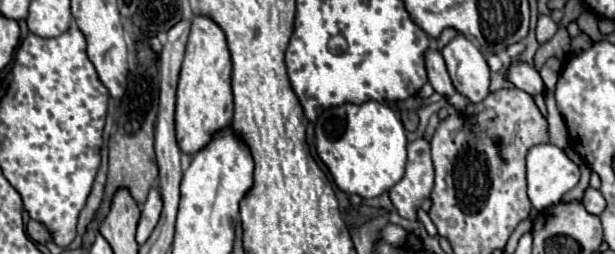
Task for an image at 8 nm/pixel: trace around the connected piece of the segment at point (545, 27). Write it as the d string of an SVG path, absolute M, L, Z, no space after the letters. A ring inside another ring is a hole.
M539 17L537 23L537 41L539 45L543 45L545 41L549 41L557 31L557 23L551 17Z

